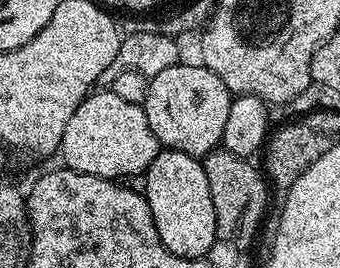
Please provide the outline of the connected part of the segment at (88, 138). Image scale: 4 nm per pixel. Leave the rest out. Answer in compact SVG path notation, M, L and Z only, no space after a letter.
M110 89L99 90L92 90L81 105L73 109L58 154L63 155L67 162L64 164L77 173L113 180L123 177L119 175L142 176L147 166L159 156L160 141L153 129L149 129L149 121L140 104L125 101Z

